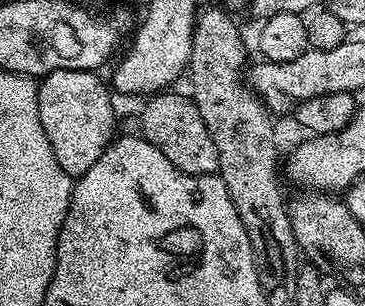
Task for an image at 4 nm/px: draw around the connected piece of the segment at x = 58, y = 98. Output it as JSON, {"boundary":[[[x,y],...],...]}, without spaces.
{"boundary":[[[58,69],[38,82],[41,127],[53,147],[53,155],[57,155],[57,163],[61,163],[61,171],[65,171],[72,179],[85,175],[85,171],[89,171],[89,167],[93,167],[93,163],[101,159],[101,155],[116,136],[115,109],[111,106],[112,94],[105,81],[103,86],[99,76],[98,72],[90,69]]]}

